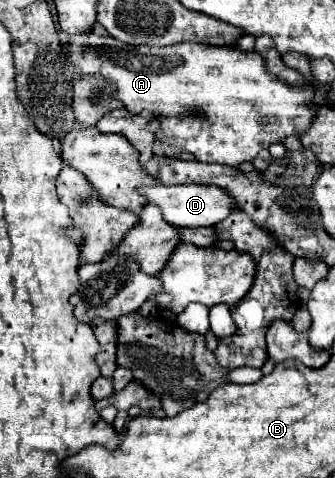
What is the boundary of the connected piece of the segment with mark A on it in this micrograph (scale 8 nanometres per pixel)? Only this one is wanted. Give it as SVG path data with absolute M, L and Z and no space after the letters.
M83 33L83 35L73 35L67 43L67 49L69 49L69 61L73 63L73 69L75 69L75 75L77 77L83 77L83 75L99 75L103 79L107 79L107 83L113 85L113 95L115 99L119 99L127 111L131 113L141 113L143 109L151 111L159 123L161 123L161 129L157 131L157 139L161 139L163 143L171 145L171 147L181 147L183 151L189 151L191 155L197 157L197 161L203 161L203 163L221 163L221 165L231 165L231 167L237 167L245 161L253 161L255 155L261 151L261 149L267 149L271 143L277 143L277 141L283 141L285 137L289 135L295 135L295 131L303 133L315 111L311 111L311 105L315 103L313 101L313 87L309 89L291 89L287 83L283 83L281 79L277 79L275 75L267 73L265 67L263 67L263 59L259 57L259 53L255 51L249 51L249 53L243 53L239 49L233 49L233 47L211 47L211 45L201 45L201 43L177 43L177 45L169 45L169 47L131 47L131 45L125 45L125 43L119 43L117 39L113 37L99 37L99 35L93 35L93 33Z

